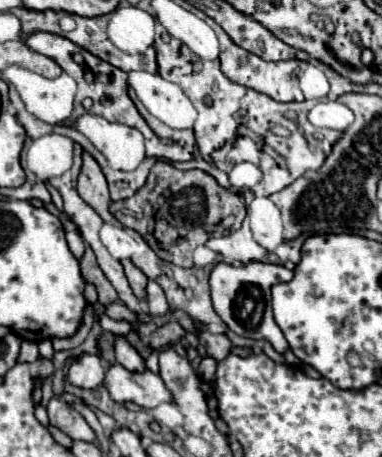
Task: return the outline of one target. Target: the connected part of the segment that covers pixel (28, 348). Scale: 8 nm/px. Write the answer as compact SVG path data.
M23 340L23 349L20 350L19 362L34 362L39 357L37 342Z

